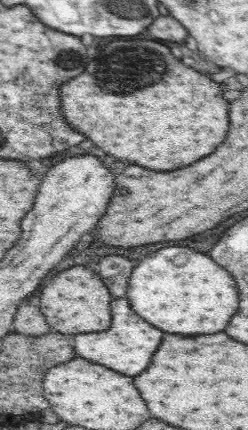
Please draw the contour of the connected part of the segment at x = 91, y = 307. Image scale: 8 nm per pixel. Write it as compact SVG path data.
M72 267L44 285L40 291L40 309L44 321L54 332L60 332L70 337L79 333L96 333L100 329L108 329L108 301L112 295L104 281L100 281L98 273L88 267Z

